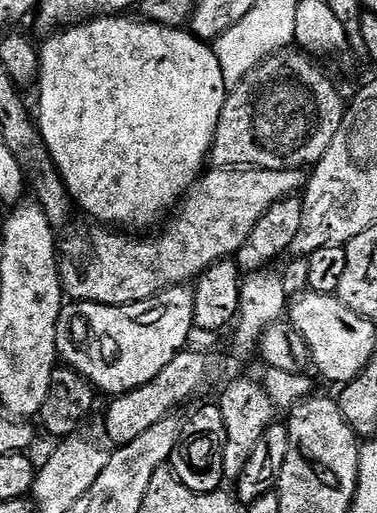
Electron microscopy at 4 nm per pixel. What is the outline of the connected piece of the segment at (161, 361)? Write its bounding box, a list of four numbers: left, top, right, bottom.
[57,285,195,397]

